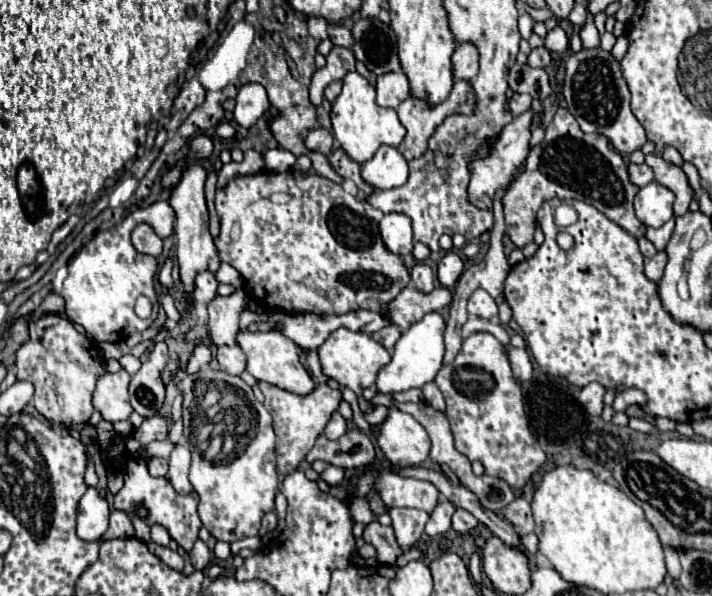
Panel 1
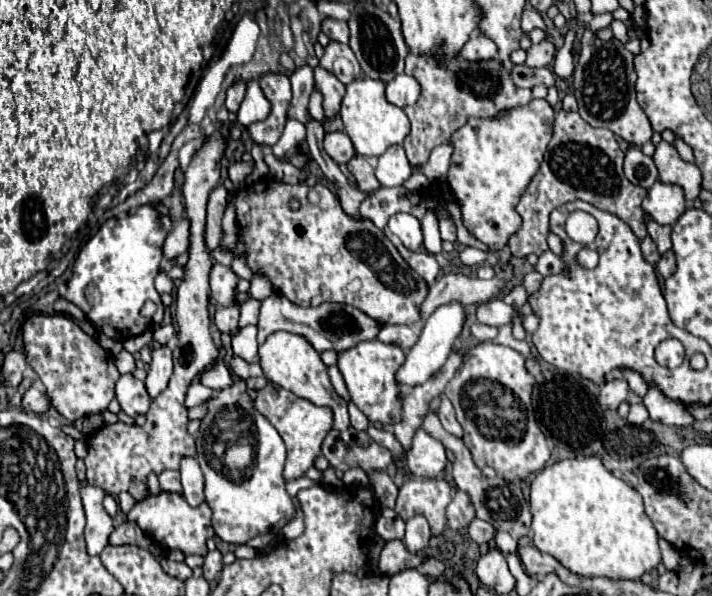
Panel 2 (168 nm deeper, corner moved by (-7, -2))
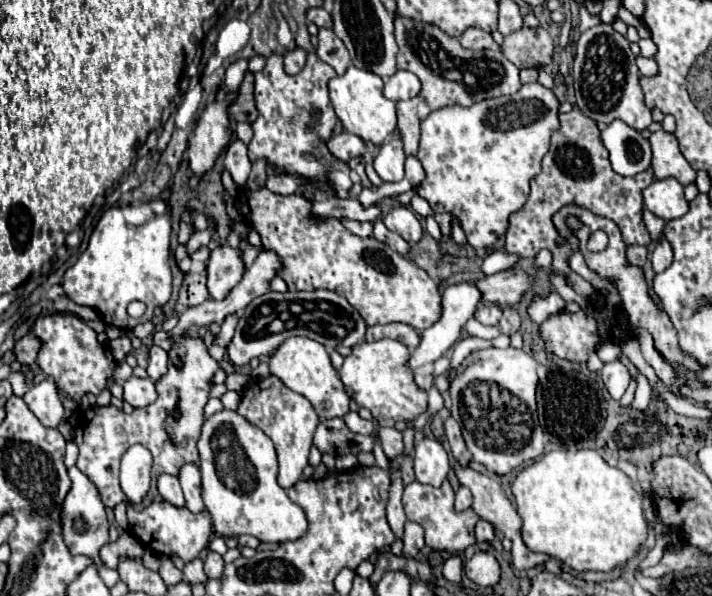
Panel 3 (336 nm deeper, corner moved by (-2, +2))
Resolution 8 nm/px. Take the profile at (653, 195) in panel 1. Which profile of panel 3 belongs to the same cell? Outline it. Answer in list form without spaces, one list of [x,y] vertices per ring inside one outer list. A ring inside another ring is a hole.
[[[676,178],[654,180],[644,188],[644,206],[662,220],[674,220],[688,212],[688,202],[684,198],[684,186]]]

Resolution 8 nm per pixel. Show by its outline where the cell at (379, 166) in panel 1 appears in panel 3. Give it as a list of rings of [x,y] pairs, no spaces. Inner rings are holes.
[[[392,136],[384,146],[380,146],[374,158],[374,170],[384,182],[398,182],[404,176],[404,150],[398,136]]]

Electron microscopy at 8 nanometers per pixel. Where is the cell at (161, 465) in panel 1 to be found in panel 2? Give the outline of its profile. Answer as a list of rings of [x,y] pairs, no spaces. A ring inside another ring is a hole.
[[[165,470],[159,474],[159,484],[163,492],[177,492],[181,494],[181,482],[177,470]]]

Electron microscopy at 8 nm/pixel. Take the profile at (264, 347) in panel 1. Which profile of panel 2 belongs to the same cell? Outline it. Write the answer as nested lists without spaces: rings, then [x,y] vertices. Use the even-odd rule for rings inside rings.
[[[275,332],[271,334],[265,344],[259,346],[261,356],[261,368],[265,372],[265,378],[285,390],[291,390],[295,396],[305,398],[313,402],[315,406],[327,406],[333,410],[333,428],[347,430],[349,428],[349,414],[347,414],[347,402],[333,390],[327,374],[327,366],[323,364],[319,352],[297,334],[289,332]]]

